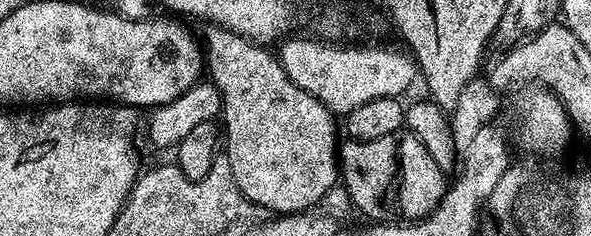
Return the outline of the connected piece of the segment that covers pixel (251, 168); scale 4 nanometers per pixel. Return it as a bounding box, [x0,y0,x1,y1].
[204,24,340,215]

